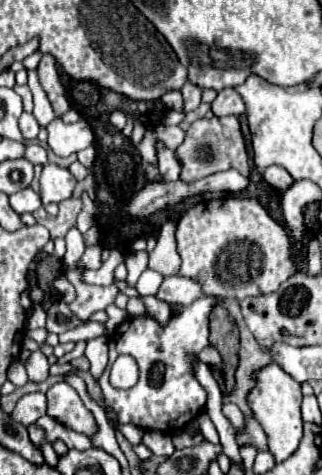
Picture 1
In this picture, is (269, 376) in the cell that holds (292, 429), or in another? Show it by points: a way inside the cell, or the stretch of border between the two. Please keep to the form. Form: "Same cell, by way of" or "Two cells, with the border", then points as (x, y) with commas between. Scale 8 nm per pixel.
Same cell, by way of (277, 404)

